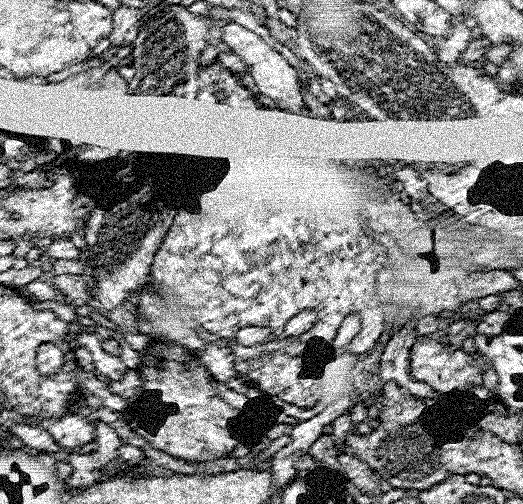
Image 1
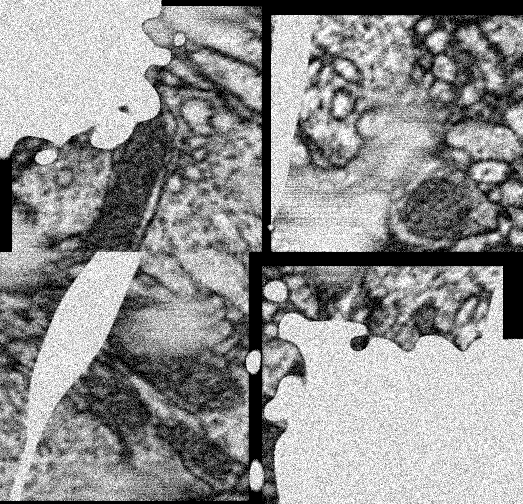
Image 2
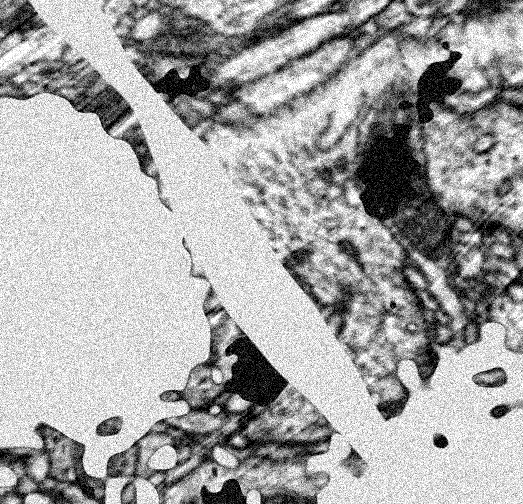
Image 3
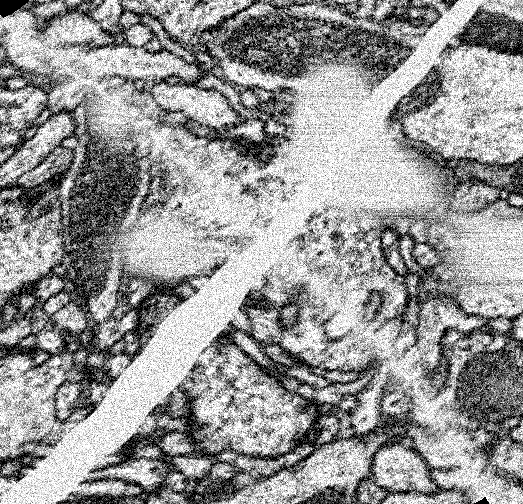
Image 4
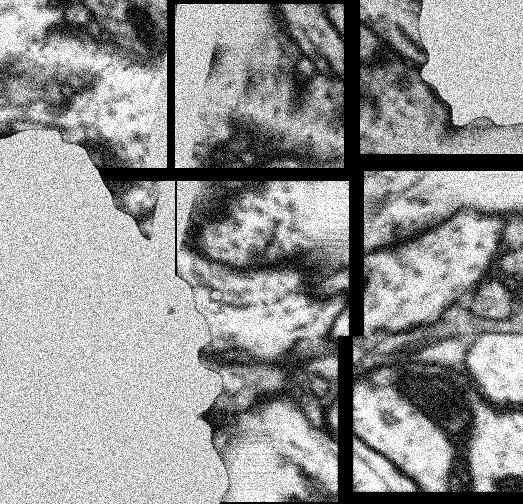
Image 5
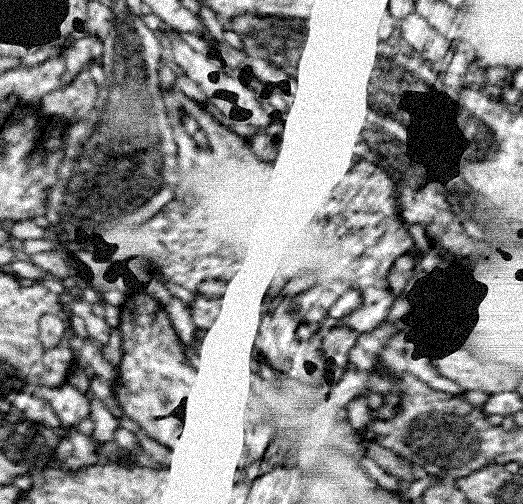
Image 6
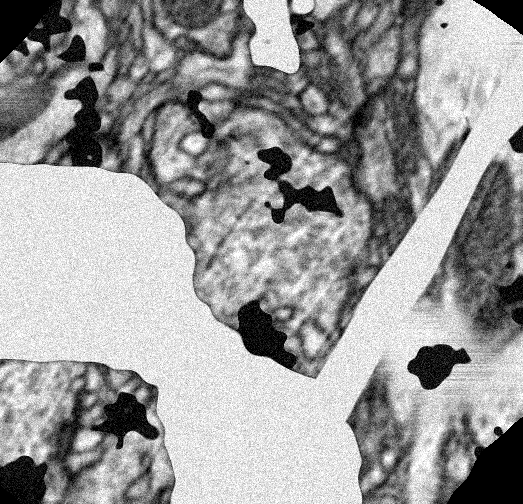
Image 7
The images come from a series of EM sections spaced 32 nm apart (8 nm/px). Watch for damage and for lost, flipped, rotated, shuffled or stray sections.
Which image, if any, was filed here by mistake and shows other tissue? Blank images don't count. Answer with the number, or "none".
5

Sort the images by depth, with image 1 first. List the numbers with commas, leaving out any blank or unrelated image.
1, 6, 4, 7, 2, 3

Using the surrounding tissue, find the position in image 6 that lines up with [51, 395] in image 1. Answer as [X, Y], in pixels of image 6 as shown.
[55, 364]

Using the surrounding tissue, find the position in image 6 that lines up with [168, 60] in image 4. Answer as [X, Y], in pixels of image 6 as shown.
[195, 21]

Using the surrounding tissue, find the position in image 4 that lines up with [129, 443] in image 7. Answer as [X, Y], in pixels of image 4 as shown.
[0, 288]

